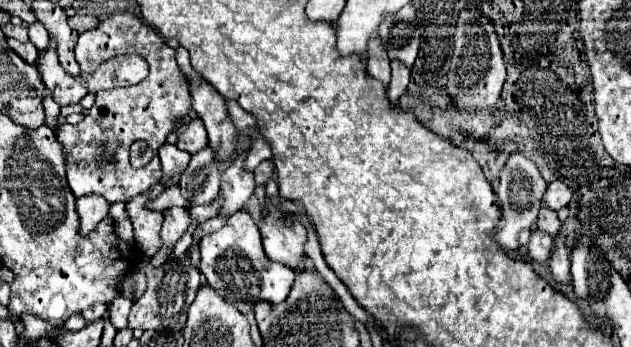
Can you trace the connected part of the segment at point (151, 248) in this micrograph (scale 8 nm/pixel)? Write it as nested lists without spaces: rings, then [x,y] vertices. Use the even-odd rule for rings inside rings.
[[[157,182],[155,186],[151,186],[151,190],[147,194],[139,194],[137,198],[131,198],[125,204],[125,212],[135,228],[135,242],[139,246],[139,250],[147,256],[153,256],[163,244],[161,236],[159,236],[161,224],[163,224],[163,214],[147,208],[151,198],[157,198],[163,190],[165,190],[165,186],[161,182]]]

